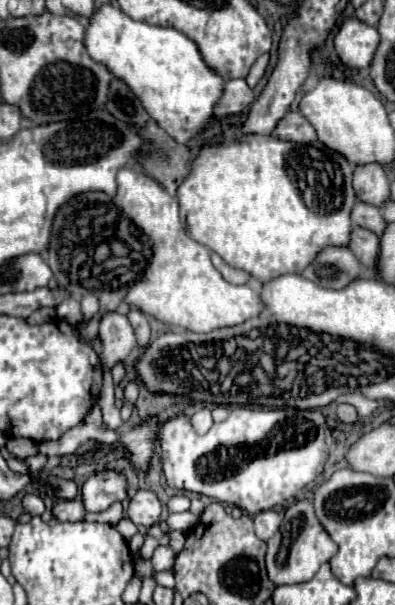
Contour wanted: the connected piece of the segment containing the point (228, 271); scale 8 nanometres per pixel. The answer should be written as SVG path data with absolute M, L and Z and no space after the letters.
M212 253L212 263L214 263L214 267L224 275L224 279L226 279L226 281L230 281L230 283L246 283L246 281L250 279L250 275L248 275L248 273L238 271L238 269L234 269L234 267L226 265L226 263L216 255L216 253Z

